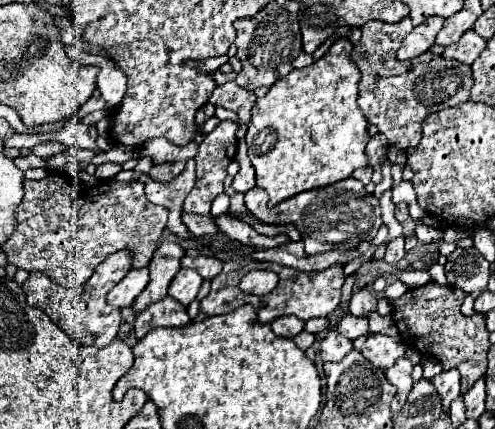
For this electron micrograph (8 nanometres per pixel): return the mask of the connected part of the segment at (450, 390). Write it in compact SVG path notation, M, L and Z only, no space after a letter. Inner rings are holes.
M447 370L447 372L441 372L441 374L433 376L433 378L431 378L431 384L435 386L437 394L441 396L441 402L443 402L445 412L449 412L449 404L461 394L461 392L459 392L461 374L459 374L457 370Z

